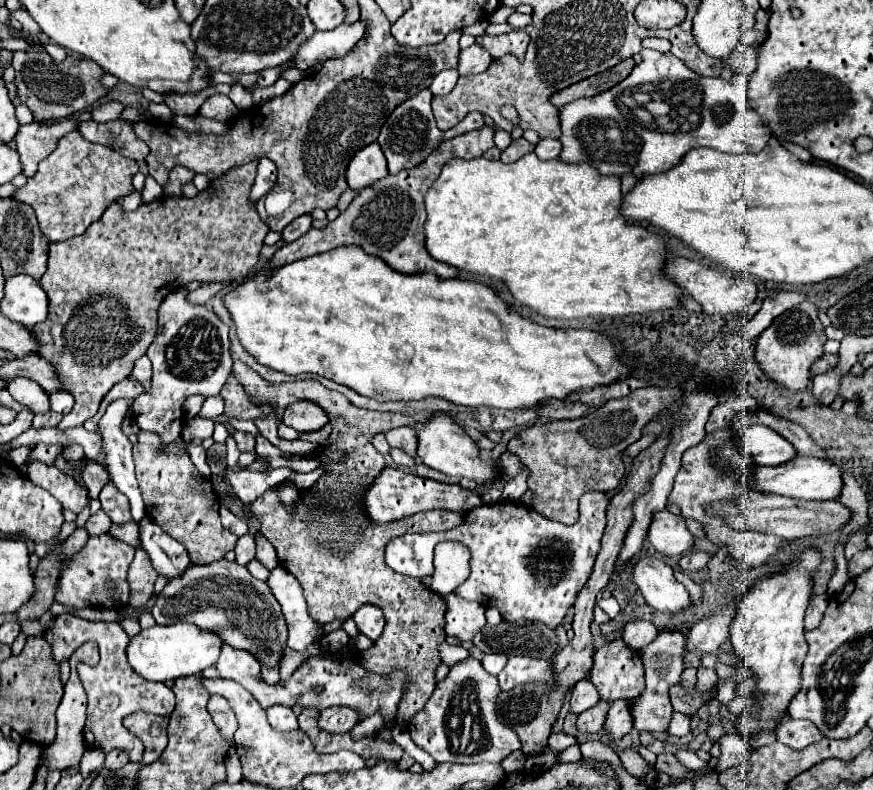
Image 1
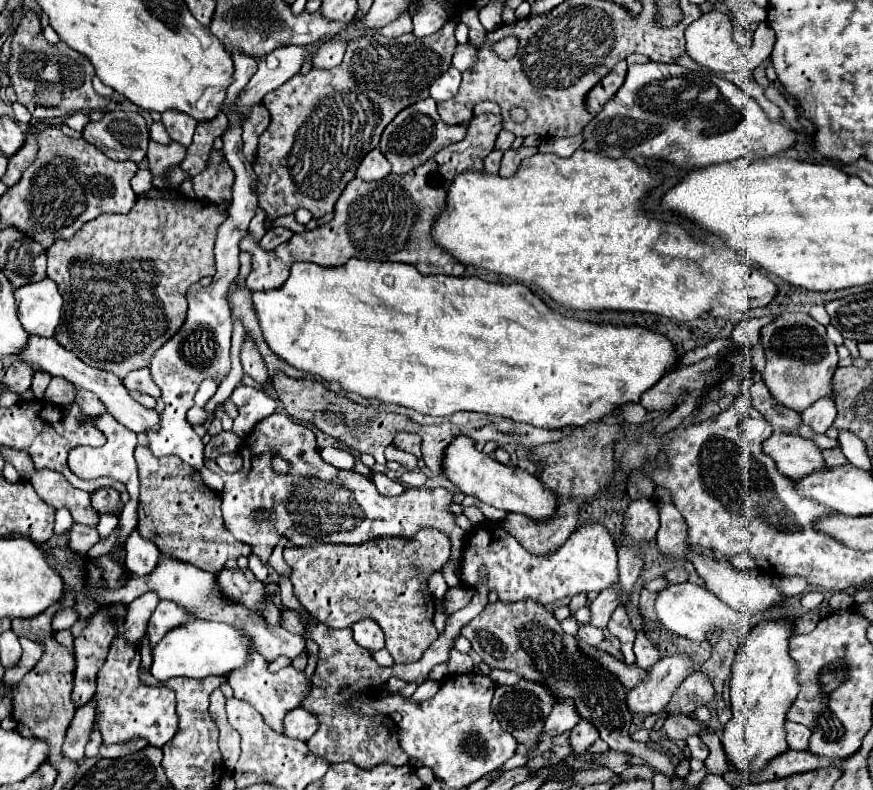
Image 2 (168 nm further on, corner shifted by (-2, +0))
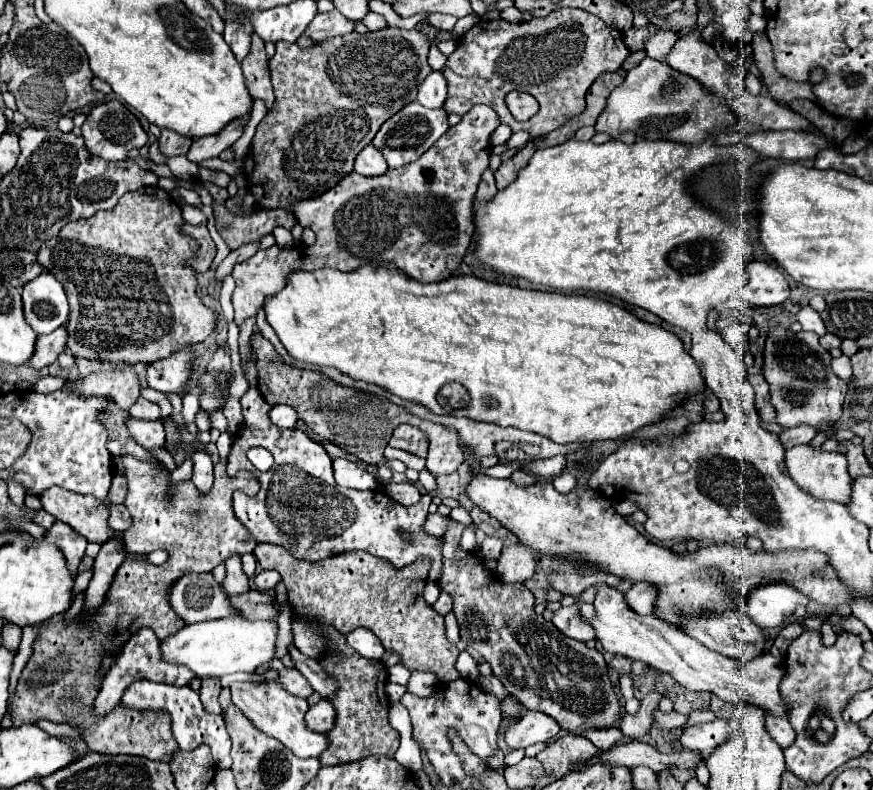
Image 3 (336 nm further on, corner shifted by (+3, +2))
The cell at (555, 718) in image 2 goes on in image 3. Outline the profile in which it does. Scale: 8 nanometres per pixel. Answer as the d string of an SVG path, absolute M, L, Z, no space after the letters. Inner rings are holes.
M526 712L518 722L510 724L504 732L506 744L510 748L526 748L536 742L548 742L558 736L562 728L554 718L542 712Z

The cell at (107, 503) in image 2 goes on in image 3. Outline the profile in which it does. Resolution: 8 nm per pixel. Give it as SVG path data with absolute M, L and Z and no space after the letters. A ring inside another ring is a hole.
M106 504L106 506L110 506L110 518L108 518L108 522L110 522L112 530L124 532L126 528L130 528L132 520L130 520L130 514L128 514L128 510L124 506L116 506L116 504Z

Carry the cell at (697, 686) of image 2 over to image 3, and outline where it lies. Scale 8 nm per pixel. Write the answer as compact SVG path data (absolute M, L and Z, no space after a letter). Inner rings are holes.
M650 692L646 698L642 698L642 706L638 714L624 714L620 728L624 732L624 736L630 738L640 738L644 736L654 722L654 712L658 710L658 704L662 700L662 692Z

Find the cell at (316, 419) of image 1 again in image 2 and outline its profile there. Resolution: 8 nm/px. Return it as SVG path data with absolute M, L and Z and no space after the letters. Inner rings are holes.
M283 412L257 422L237 454L243 458L243 466L235 474L218 470L213 460L205 460L205 466L219 474L225 482L223 488L223 516L229 532L241 542L249 544L253 554L267 564L273 548L277 546L277 534L285 536L293 546L325 544L363 544L377 538L403 538L411 540L421 528L437 528L451 540L451 556L443 566L447 586L459 584L457 560L465 544L465 530L455 526L453 514L447 510L453 494L445 488L409 488L399 496L383 496L375 484L359 472L337 470L323 462L315 434L303 424L293 422ZM275 458L289 462L289 470L279 474L271 468ZM327 482L327 484L323 484ZM269 512L269 516L265 516ZM247 534L247 540L243 540ZM339 534L341 538L331 538Z

